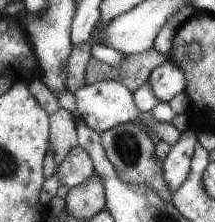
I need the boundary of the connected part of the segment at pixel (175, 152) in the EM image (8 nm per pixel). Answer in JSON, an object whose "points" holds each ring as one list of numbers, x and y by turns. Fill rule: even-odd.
{"points":[[193,130,182,132,178,142,171,146,164,159,164,178,168,182,169,191,173,194,188,179,191,169,192,155,199,137]]}

